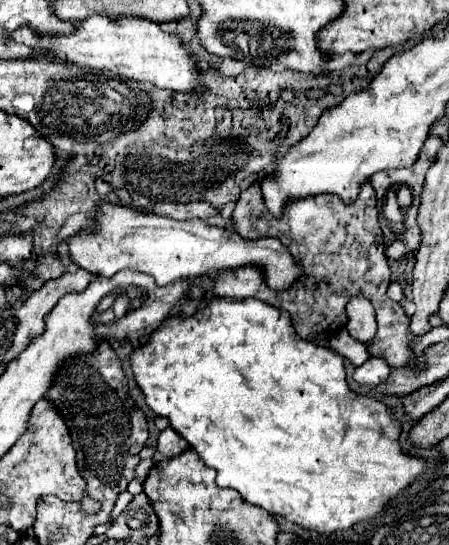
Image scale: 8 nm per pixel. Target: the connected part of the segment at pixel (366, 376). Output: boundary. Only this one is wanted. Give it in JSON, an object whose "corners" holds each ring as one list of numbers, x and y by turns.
{"corners":[[371,356,367,362,363,362,355,372,353,372,353,380,359,384,369,384,369,386,377,386,381,382,385,382,389,378,389,366,385,360,379,360,375,356]]}

